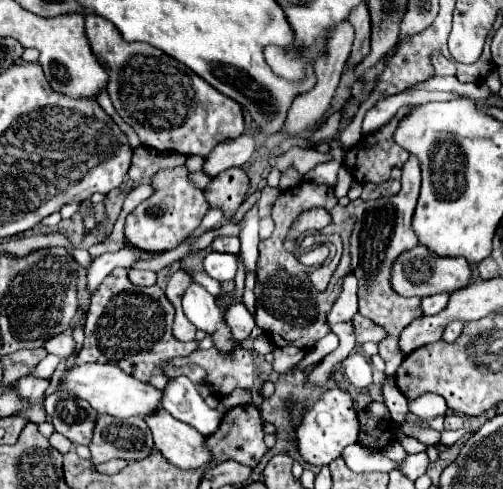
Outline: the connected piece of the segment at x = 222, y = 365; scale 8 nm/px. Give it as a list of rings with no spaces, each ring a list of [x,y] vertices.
[[[236,345],[236,353],[232,353],[232,357],[220,357],[216,347],[212,347],[198,349],[188,357],[176,357],[169,362],[175,367],[184,367],[190,363],[206,367],[206,385],[214,395],[228,395],[238,387],[254,387],[254,355],[244,345]]]

